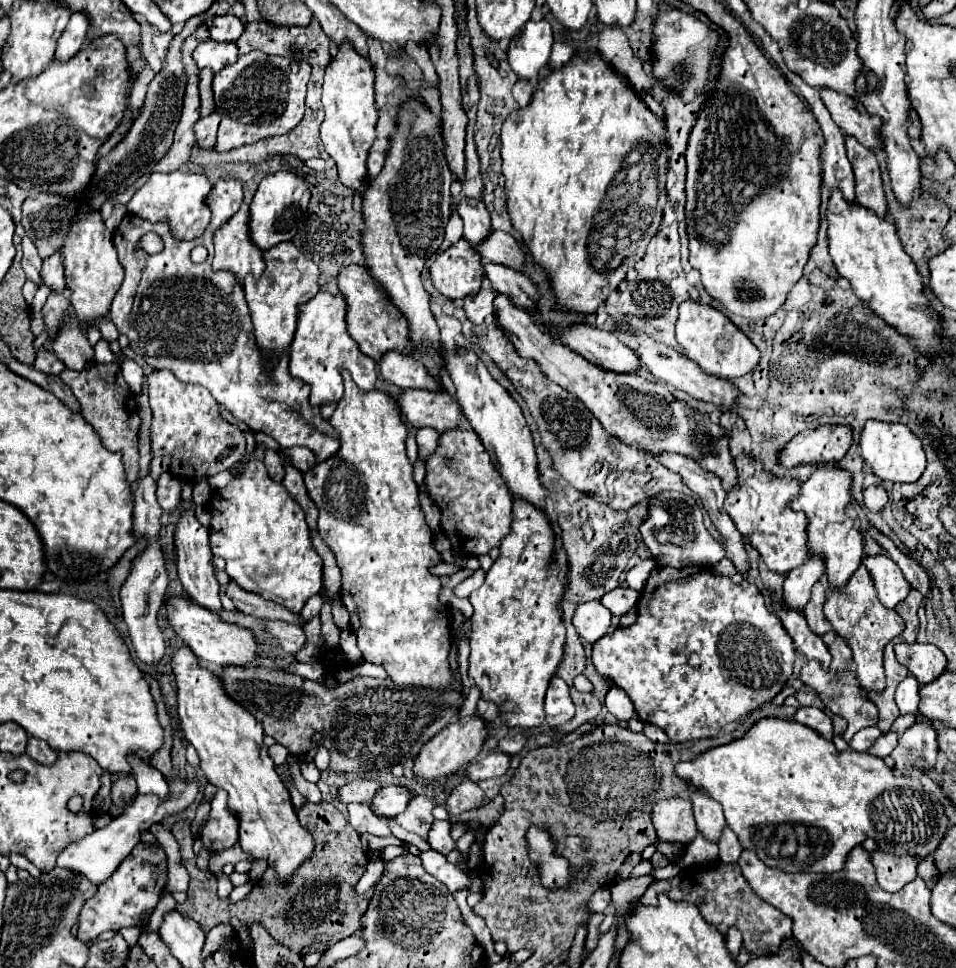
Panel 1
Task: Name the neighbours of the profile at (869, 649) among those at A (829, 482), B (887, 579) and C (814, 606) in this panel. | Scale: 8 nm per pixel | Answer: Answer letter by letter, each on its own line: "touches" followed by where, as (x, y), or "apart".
A: touches (847, 584)
B: touches (875, 589)
C: touches (824, 611)

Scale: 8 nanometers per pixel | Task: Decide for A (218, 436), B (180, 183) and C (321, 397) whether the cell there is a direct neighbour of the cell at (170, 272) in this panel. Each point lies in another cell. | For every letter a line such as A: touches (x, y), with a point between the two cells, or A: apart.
A: touches (189, 383)
B: touches (170, 229)
C: touches (297, 378)

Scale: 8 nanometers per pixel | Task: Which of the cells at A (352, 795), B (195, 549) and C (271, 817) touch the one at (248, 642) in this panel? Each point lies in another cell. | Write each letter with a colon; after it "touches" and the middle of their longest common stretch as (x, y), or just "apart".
A: apart
B: touches (200, 605)
C: touches (191, 651)

